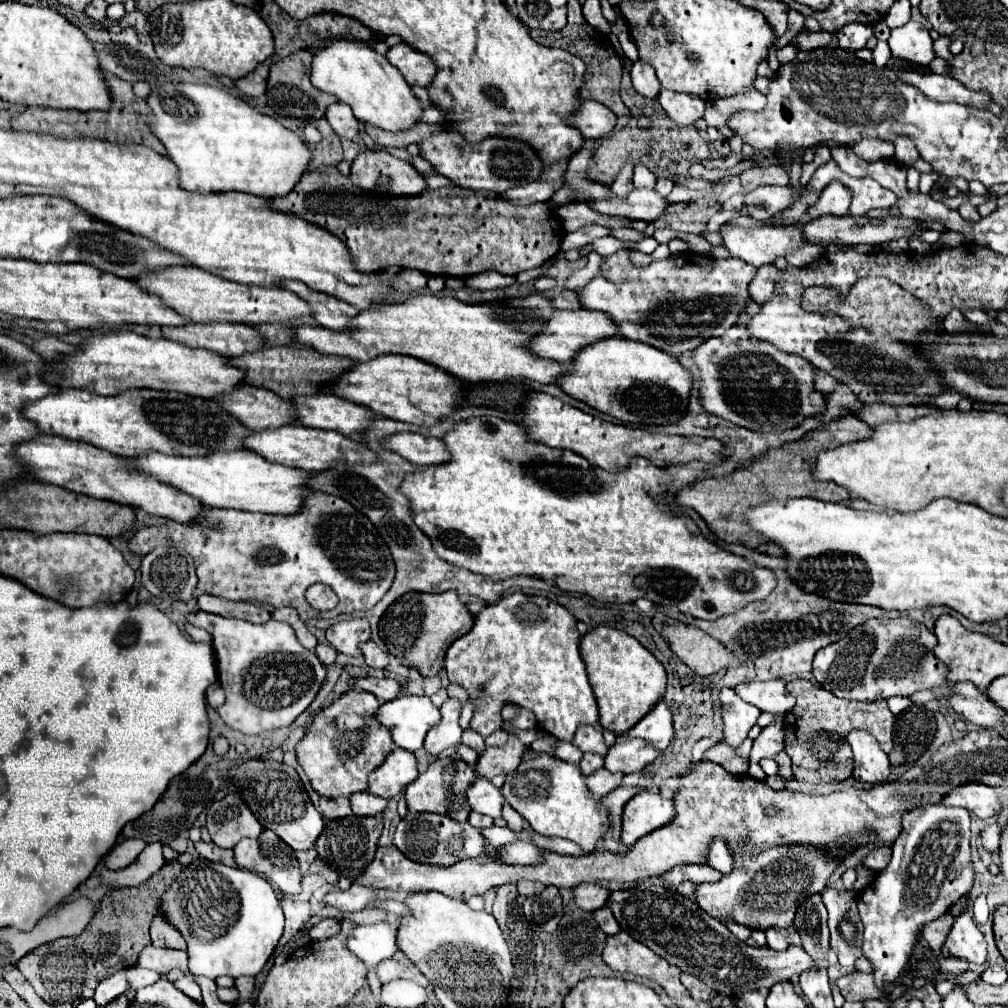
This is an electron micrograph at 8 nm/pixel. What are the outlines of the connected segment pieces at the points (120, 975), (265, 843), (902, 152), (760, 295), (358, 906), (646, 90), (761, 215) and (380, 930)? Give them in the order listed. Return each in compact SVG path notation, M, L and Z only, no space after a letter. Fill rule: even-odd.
M123 969L123 971L117 971L115 975L103 979L103 981L97 985L93 999L95 999L95 1003L101 1007L101 1005L107 1005L109 1001L117 999L119 995L123 995L123 993L129 991L129 989L131 989L131 987L129 987L129 979L127 979L127 969Z
M263 831L257 839L241 839L233 853L239 867L263 873L283 895L297 895L301 891L301 873L295 853L273 831Z
M897 139L895 141L895 155L893 155L901 165L905 167L911 167L917 159L919 159L919 153L915 149L915 145L911 143L911 139Z
M763 265L757 267L755 279L751 279L749 283L749 295L755 303L765 303L767 299L771 299L773 295L773 287L777 283L779 275L777 275L777 267L775 265Z
M353 883L347 891L331 891L325 895L325 903L341 911L361 911L379 899L379 889Z
M635 61L633 67L631 67L631 81L633 81L633 87L637 93L641 93L643 97L657 97L659 91L661 91L661 85L659 85L659 79L653 71L651 65L647 63L641 63L641 61Z
M791 185L785 187L759 187L751 193L745 193L745 203L743 207L749 211L751 217L755 219L769 219L785 209L789 209L795 201L795 191Z
M381 921L375 925L359 925L347 939L347 949L353 951L369 969L383 959L389 959L397 951L397 923Z

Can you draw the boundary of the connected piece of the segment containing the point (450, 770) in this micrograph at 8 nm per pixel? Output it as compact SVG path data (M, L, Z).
M437 757L411 785L407 785L405 789L405 799L407 799L407 807L409 811L429 811L429 813L439 813L439 815L447 815L455 821L467 821L469 813L471 813L471 805L467 805L465 797L467 797L467 787L471 787L471 783L477 779L477 773L471 765L467 765L463 759L459 757Z

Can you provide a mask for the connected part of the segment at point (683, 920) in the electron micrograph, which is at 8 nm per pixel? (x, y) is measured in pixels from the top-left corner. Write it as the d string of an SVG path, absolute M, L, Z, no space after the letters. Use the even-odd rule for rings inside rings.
M643 881L631 889L613 891L607 907L611 907L621 929L635 941L647 945L669 963L675 963L681 971L699 977L721 995L751 991L757 989L757 985L771 989L775 983L815 969L815 961L799 945L791 945L783 953L771 951L769 947L747 947L719 919L707 915L693 899L669 887Z

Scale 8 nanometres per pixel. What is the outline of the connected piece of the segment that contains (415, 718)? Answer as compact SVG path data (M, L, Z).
M401 695L379 707L377 721L391 731L395 747L417 751L423 747L429 729L439 725L441 713L427 695Z

